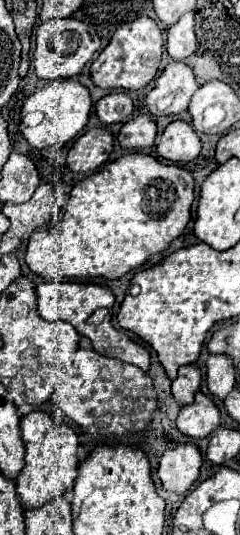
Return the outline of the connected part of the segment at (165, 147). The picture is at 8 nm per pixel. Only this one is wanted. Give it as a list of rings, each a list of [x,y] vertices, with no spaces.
[[[184,120],[170,122],[156,138],[156,156],[168,162],[190,162],[200,154],[200,138]]]

